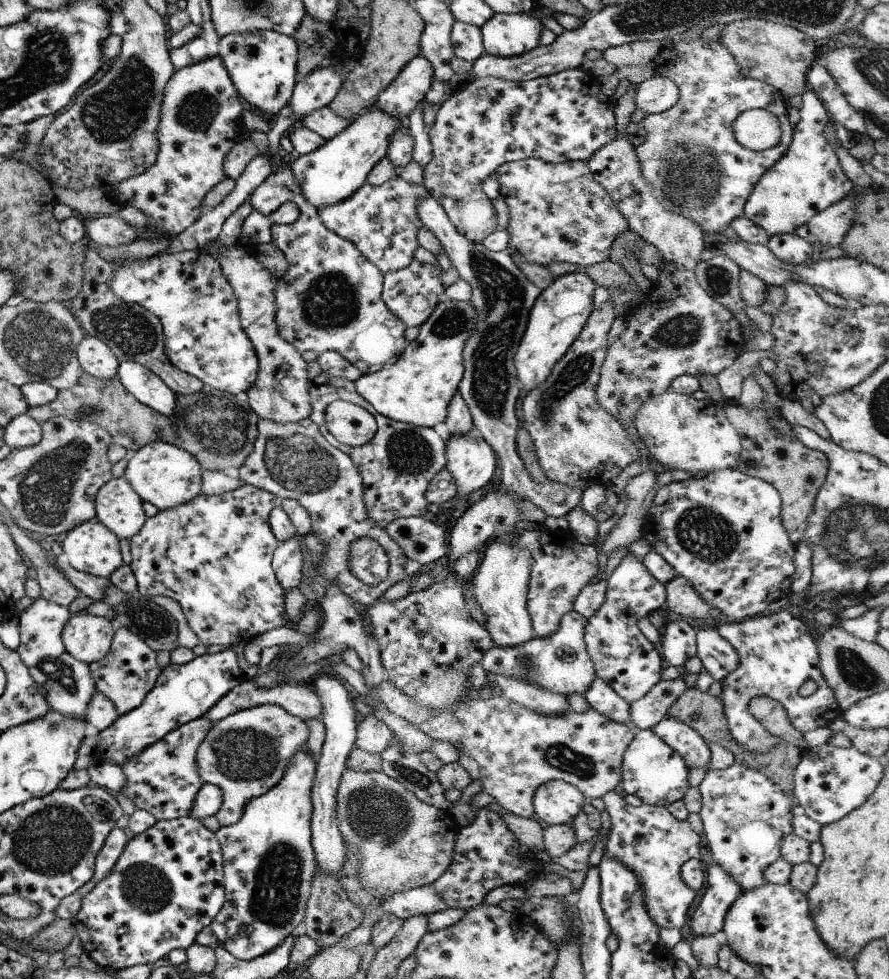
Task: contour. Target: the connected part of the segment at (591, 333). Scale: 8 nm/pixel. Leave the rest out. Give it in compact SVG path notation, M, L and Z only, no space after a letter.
M597 286L593 294L593 311L586 326L566 351L566 354L554 365L550 378L531 390L522 398L521 422L529 430L535 442L539 465L544 469L548 480L586 490L590 485L608 486L610 480L620 474L628 464L638 461L643 455L628 439L626 428L617 418L597 403L596 387L600 380L600 369L607 351L607 334L616 318L611 303L611 290Z

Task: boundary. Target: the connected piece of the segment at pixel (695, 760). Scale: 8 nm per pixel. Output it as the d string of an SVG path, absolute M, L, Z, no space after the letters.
M666 716L652 729L668 746L680 754L689 769L712 769L708 742L691 726Z

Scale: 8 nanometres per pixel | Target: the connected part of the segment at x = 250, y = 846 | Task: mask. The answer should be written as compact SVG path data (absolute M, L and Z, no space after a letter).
M302 747L289 762L283 777L268 792L247 802L240 820L220 827L216 838L223 854L223 887L225 901L209 924L215 937L228 952L243 961L254 960L276 948L305 919L313 877L317 872L315 852L311 845L313 804L311 788L317 767L312 753Z

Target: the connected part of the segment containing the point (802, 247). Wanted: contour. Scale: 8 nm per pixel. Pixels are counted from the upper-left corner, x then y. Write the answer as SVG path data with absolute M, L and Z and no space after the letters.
M794 233L772 235L767 247L776 258L792 265L805 263L813 257L812 240L801 238Z

